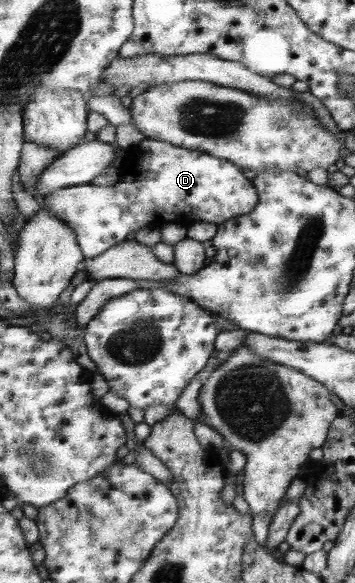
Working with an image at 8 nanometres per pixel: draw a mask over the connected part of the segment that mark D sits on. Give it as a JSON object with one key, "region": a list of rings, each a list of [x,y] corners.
{"region":[[[144,137],[143,141],[130,149],[130,158],[123,168],[122,182],[117,185],[74,185],[56,189],[41,199],[46,209],[75,230],[86,259],[105,254],[110,247],[125,240],[129,233],[147,224],[159,228],[167,222],[175,222],[185,227],[198,221],[217,225],[253,211],[258,203],[258,192],[253,181],[245,178],[234,162],[211,157],[210,154],[199,150],[183,149],[182,146],[171,145],[170,142]]]}

